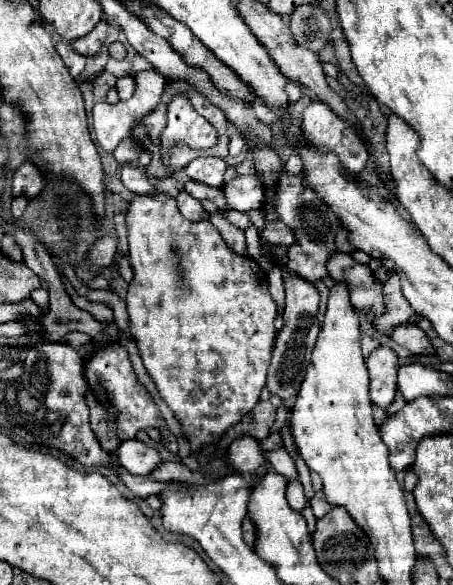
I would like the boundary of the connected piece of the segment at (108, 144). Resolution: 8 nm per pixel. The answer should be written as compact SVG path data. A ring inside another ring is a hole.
M147 69L141 73L135 73L135 93L129 101L121 101L117 105L109 105L109 103L97 103L95 105L95 137L99 141L99 145L105 151L113 151L121 139L131 135L131 127L135 125L135 121L139 117L145 117L147 113L151 113L151 109L155 109L155 105L159 103L161 95L165 89L165 77L157 71L157 69Z

